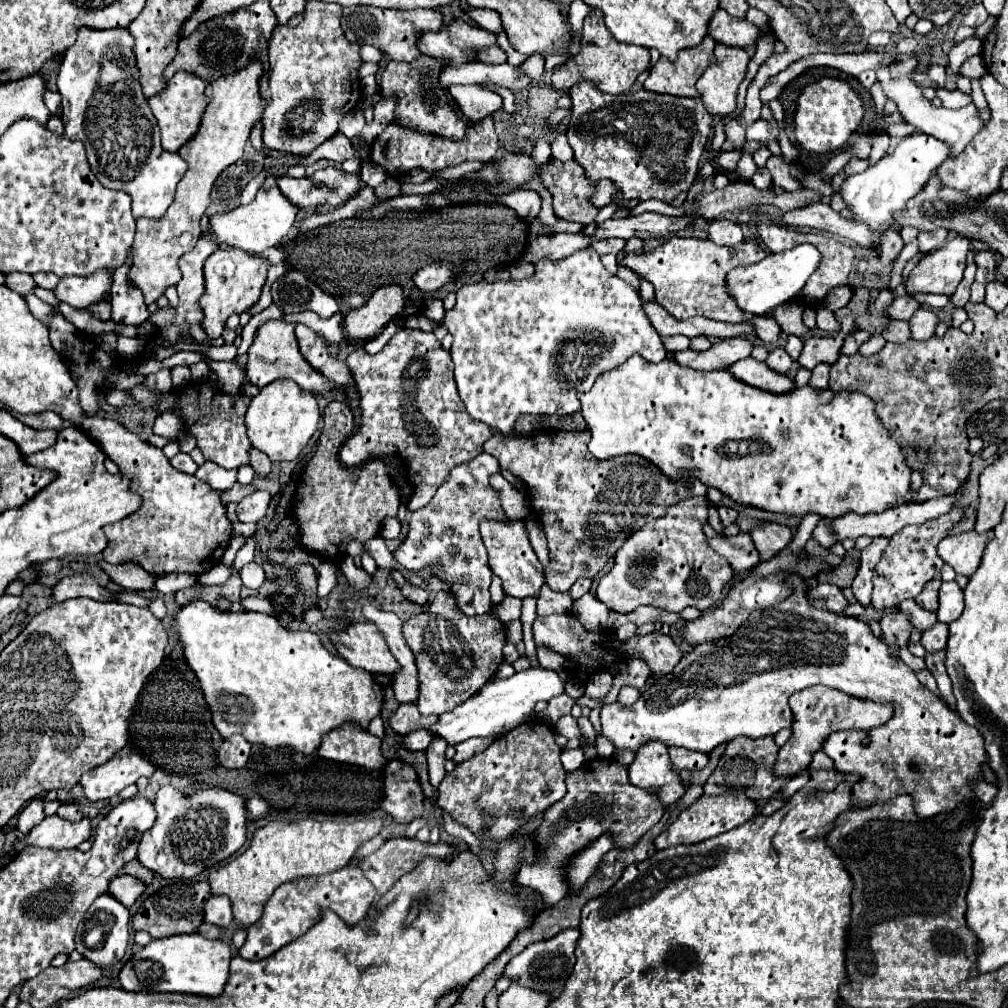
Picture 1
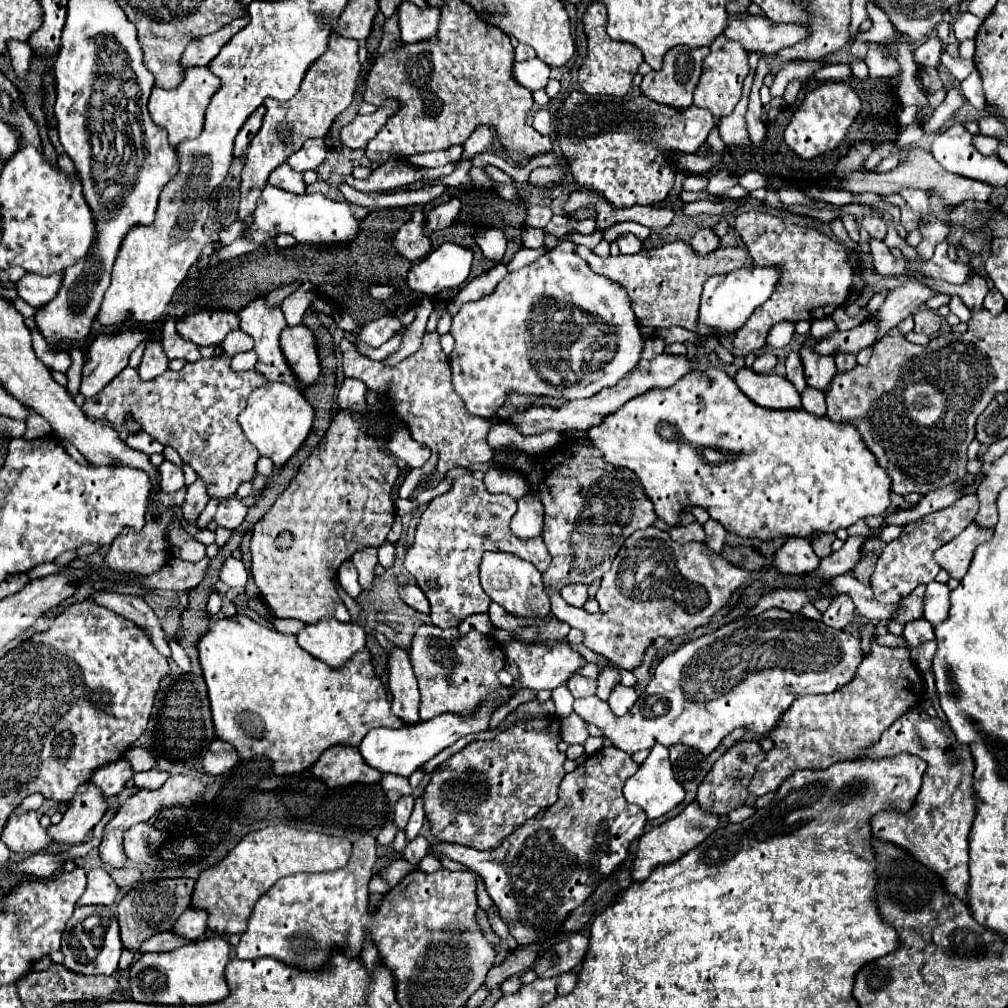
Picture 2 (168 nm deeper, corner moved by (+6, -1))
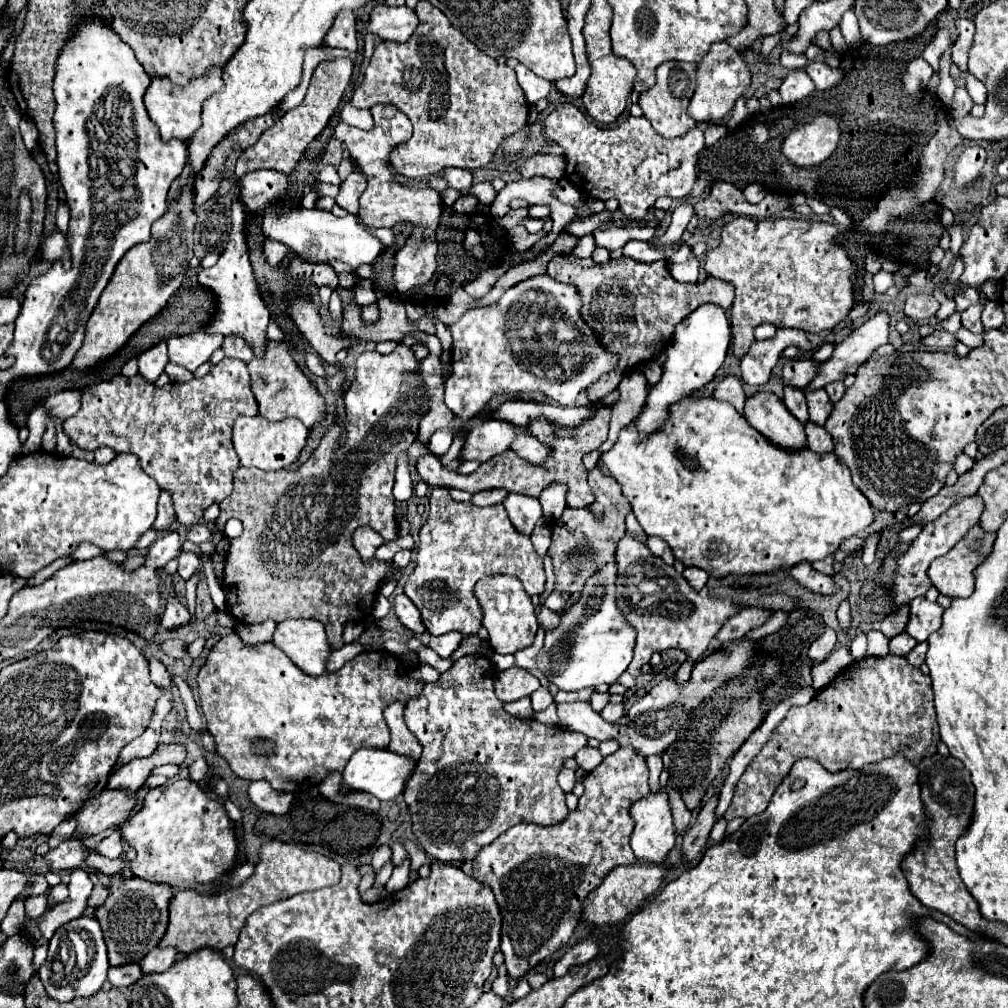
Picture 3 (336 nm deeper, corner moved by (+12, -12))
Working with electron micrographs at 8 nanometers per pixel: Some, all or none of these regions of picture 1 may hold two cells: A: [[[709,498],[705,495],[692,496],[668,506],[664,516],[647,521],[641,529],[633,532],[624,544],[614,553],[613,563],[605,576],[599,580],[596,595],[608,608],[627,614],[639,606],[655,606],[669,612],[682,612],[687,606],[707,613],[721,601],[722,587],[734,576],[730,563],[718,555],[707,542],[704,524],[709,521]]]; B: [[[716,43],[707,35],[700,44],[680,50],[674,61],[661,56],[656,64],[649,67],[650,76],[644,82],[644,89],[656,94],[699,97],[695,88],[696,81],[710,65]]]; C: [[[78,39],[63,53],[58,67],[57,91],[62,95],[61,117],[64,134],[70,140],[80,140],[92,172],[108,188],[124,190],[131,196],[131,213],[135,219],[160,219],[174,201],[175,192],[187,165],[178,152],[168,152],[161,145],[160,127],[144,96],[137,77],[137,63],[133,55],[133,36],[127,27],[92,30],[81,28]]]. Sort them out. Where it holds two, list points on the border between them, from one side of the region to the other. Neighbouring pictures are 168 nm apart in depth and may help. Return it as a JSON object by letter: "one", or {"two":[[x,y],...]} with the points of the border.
{"A":"one","B":"one","C":"one"}

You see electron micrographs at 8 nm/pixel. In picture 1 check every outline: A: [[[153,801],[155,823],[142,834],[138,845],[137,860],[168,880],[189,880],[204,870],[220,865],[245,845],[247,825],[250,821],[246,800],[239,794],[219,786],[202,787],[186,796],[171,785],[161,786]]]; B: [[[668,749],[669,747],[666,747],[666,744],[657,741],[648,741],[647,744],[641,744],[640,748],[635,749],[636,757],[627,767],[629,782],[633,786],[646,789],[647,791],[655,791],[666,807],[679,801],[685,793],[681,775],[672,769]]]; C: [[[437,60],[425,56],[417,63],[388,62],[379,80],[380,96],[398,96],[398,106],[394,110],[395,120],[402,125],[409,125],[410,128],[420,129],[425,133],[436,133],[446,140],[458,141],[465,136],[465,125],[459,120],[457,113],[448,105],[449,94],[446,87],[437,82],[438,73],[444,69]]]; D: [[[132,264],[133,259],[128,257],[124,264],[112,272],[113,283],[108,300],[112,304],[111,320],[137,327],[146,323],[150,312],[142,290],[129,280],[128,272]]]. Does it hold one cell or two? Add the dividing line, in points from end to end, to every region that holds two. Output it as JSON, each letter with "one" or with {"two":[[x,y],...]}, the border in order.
{"A":"one","B":"one","C":"one","D":"one"}

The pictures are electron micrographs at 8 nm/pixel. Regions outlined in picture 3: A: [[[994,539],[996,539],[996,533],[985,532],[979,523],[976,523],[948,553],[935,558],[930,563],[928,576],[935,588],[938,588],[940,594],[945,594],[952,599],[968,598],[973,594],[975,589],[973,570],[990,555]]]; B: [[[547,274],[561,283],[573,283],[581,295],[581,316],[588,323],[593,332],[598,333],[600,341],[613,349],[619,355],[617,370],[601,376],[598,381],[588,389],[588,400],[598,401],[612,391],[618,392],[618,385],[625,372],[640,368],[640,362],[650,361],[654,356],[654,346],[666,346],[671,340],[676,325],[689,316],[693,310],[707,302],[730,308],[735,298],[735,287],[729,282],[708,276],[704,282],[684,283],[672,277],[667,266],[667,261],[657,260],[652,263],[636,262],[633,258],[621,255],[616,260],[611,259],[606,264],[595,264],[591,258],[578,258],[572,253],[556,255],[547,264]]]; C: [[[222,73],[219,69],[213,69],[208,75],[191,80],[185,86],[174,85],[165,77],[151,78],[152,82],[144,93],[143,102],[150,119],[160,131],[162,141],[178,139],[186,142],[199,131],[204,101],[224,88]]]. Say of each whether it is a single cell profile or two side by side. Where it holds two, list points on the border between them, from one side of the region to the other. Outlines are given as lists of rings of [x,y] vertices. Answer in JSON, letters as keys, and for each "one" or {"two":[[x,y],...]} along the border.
{"A":"one","B":"one","C":"one"}

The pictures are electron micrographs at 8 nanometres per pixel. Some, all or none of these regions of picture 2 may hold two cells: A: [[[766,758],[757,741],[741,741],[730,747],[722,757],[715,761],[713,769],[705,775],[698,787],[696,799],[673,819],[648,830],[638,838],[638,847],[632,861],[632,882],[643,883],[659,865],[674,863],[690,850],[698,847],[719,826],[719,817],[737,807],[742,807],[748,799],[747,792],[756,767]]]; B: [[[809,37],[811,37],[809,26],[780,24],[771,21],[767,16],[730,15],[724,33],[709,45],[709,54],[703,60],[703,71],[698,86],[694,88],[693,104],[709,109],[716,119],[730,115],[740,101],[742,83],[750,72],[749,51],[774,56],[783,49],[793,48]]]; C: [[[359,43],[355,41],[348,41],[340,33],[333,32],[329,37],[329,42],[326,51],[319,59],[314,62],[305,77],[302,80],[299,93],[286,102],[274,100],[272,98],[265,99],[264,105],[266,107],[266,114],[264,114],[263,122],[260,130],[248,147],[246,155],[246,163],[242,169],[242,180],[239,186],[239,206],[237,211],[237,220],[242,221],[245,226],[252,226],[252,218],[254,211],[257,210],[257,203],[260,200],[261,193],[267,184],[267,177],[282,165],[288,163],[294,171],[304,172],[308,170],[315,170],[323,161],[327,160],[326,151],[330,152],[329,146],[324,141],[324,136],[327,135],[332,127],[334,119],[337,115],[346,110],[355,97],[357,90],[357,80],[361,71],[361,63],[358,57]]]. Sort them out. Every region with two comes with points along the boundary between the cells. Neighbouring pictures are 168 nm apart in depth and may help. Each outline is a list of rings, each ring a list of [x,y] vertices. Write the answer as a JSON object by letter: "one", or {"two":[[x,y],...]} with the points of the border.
{"A":{"two":[[694,800],[706,812],[719,816]]},"B":{"two":[[722,34],[737,40],[747,52]]},"C":{"two":[[322,138],[311,137],[285,162]]}}

